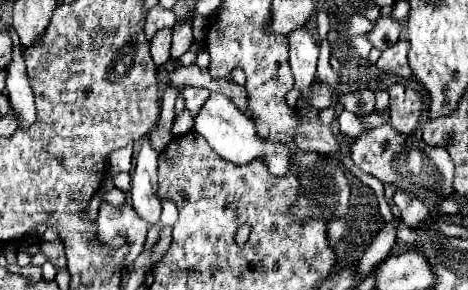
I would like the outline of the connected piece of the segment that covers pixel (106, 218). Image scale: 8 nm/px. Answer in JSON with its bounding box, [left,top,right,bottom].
[97,202,147,270]

